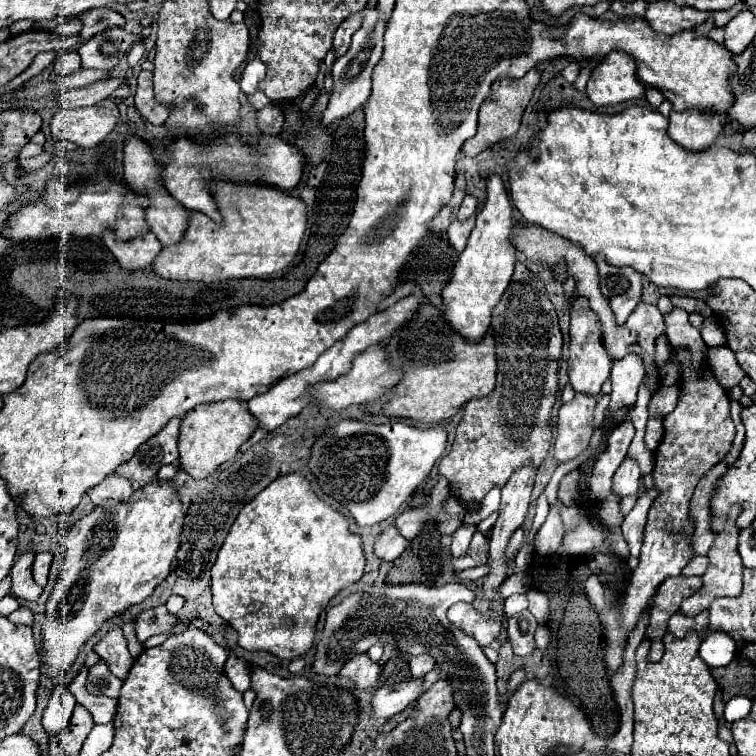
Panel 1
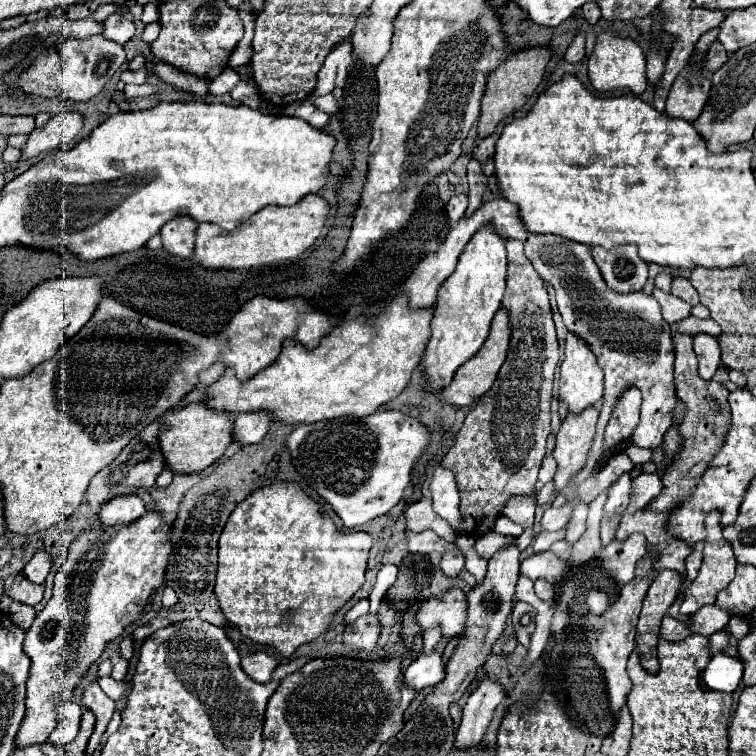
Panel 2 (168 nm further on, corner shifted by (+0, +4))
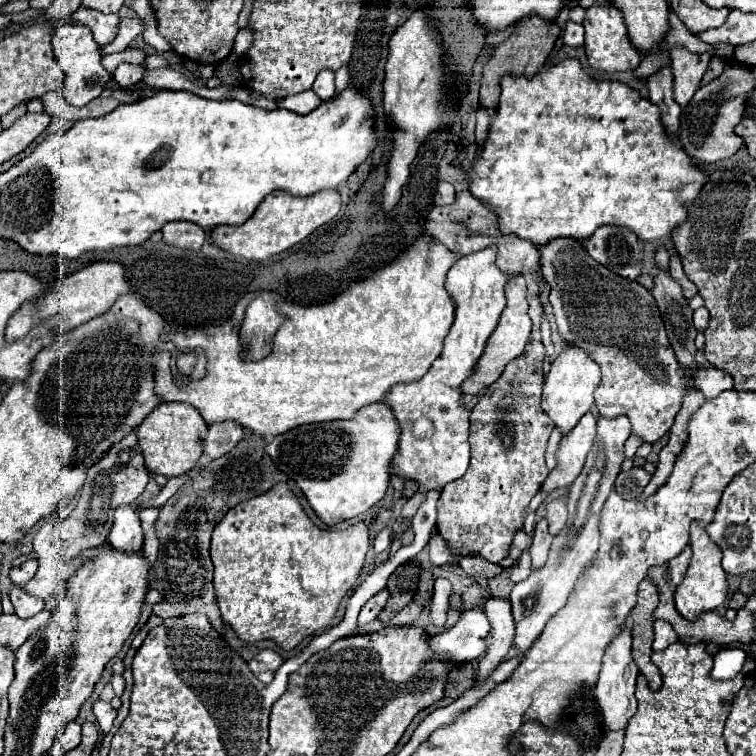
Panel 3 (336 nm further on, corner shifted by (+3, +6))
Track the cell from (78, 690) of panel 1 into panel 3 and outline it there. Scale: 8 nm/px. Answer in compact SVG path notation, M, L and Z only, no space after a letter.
M98 700L98 702L94 704L94 716L96 716L102 732L108 734L110 728L112 728L112 722L114 722L114 718L116 718L116 710L110 706L110 702Z

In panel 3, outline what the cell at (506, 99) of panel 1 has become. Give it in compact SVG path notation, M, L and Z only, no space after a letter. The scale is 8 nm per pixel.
M528 16L528 18L518 20L510 38L506 38L502 44L496 46L492 58L484 66L484 74L480 80L480 104L488 110L494 110L498 106L500 78L504 76L504 72L510 70L518 76L534 76L540 70L540 66L544 64L544 60L548 58L558 34L560 34L560 26L554 20L544 20L538 16Z

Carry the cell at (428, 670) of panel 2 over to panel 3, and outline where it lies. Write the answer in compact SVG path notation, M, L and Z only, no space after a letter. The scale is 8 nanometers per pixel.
M476 606L462 612L452 628L436 634L430 648L434 654L446 656L452 662L468 662L486 654L486 638L490 632L492 626L484 608Z

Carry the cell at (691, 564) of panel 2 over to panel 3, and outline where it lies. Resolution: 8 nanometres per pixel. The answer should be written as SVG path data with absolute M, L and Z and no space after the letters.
M688 546L688 548L684 548L676 558L672 558L672 560L668 562L668 574L670 574L672 584L680 584L680 582L682 582L684 570L688 568L688 558L690 558L690 556L692 556L692 550L690 550L690 546Z

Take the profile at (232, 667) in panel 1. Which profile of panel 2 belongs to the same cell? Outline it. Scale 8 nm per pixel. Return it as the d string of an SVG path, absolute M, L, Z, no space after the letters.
M255 652L255 654L249 654L249 656L243 656L241 658L241 668L243 668L243 672L251 678L251 680L255 680L255 682L269 682L269 678L271 678L271 672L273 672L273 668L277 666L277 662L269 656L269 654L265 654L265 652Z

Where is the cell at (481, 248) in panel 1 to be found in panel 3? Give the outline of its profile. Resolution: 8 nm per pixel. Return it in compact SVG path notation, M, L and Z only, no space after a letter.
M494 246L462 256L450 268L446 290L456 302L456 320L444 338L442 354L420 380L396 384L384 396L384 402L390 406L400 426L398 452L392 458L392 472L396 476L418 480L424 488L442 488L448 482L464 476L468 470L470 410L466 410L462 404L460 386L474 372L474 366L484 352L486 340L494 332L506 306L504 284L506 274L496 266Z

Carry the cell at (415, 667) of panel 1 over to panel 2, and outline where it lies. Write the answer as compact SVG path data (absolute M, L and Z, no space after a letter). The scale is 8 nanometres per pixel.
M433 628L433 632L423 634L423 652L425 652L425 654L431 654L431 652L435 650L435 646L439 644L439 640L441 640L439 628Z

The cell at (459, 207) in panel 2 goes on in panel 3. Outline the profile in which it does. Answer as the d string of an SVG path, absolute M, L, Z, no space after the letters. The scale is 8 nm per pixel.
M440 182L438 186L436 186L436 194L434 194L434 202L436 204L440 204L440 206L446 206L446 204L450 204L452 200L454 200L454 186L450 184L450 182Z

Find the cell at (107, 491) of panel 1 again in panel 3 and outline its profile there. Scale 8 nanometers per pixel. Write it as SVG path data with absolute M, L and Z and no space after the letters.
M120 506L114 514L114 524L110 530L110 546L114 550L132 554L138 552L144 544L144 532L140 526L136 506Z

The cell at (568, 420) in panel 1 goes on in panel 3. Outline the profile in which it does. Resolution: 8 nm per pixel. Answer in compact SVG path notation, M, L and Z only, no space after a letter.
M588 412L574 426L572 434L562 436L558 452L556 452L558 466L548 474L548 478L542 486L542 492L538 492L531 500L526 511L527 514L534 512L539 507L550 490L570 486L576 480L576 476L580 474L580 470L584 466L586 454L590 452L590 448L594 444L594 436L596 436L596 418Z

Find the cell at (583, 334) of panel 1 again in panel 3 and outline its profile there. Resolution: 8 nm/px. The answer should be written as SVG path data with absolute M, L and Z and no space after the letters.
M566 346L562 354L558 354L558 358L552 362L550 372L544 378L544 392L542 392L542 410L552 418L554 426L562 432L568 434L578 420L590 412L592 404L594 404L594 390L600 382L600 368L596 366L596 362L592 358L588 358L588 354L584 354L584 350L574 348L574 346Z

